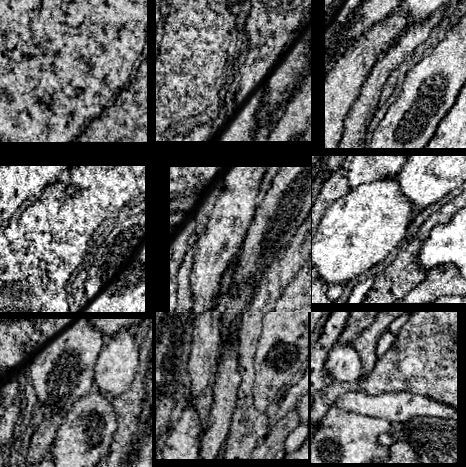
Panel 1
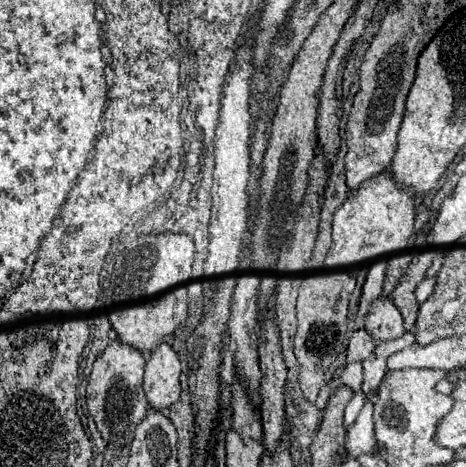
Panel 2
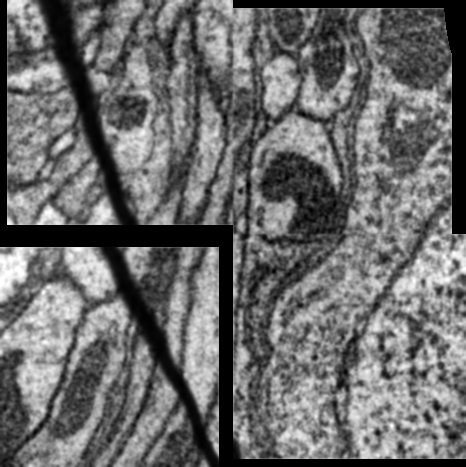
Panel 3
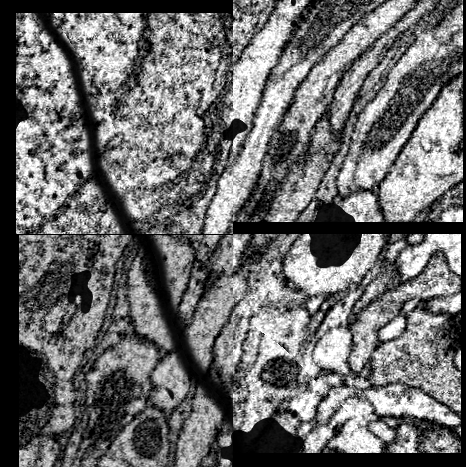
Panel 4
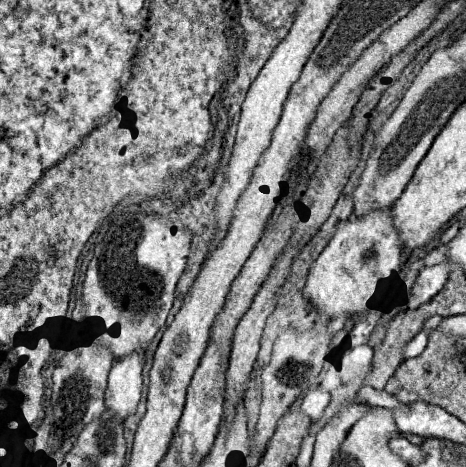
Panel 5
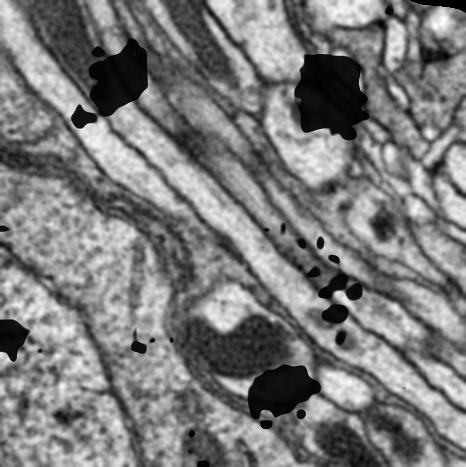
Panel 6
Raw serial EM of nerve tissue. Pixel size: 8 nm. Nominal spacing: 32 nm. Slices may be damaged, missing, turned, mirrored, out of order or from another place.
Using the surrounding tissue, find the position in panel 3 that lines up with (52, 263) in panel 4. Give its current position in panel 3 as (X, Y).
(415, 173)

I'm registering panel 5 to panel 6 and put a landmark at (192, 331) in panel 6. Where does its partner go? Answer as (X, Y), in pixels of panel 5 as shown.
(127, 227)

